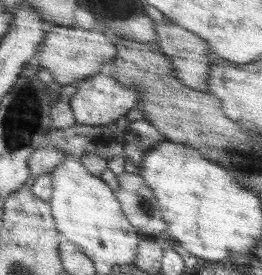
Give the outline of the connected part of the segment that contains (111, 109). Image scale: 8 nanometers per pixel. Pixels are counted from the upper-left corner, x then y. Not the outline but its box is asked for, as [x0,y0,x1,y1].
[70,70,140,126]

